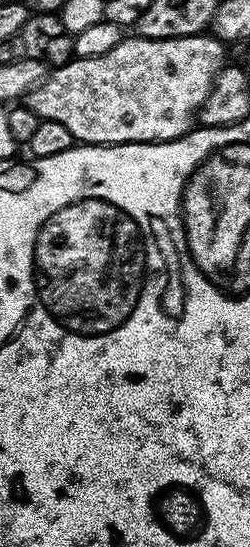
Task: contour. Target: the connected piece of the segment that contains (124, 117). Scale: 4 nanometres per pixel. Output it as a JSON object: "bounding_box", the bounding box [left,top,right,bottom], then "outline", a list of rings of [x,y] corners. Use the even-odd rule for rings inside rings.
{"bounding_box":[26,33,226,145],"outline":[[[205,33],[177,39],[121,38],[110,53],[97,59],[73,57],[59,64],[26,96],[26,105],[40,118],[58,121],[70,129],[73,140],[84,145],[114,143],[165,143],[193,130],[200,106],[216,83],[216,75],[226,66],[226,47],[215,35]]]}

